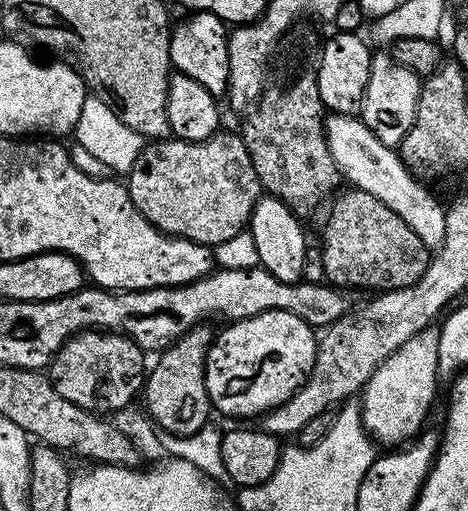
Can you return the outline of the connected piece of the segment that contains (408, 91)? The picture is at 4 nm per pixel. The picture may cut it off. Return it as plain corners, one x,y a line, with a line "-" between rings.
380,49
380,52
377,50
373,54
370,81
366,85
364,102
360,104
358,115
368,126
370,133
378,137
378,141
396,149
406,137
406,133
410,133
416,120
421,82
421,76
410,68
396,64
387,50

